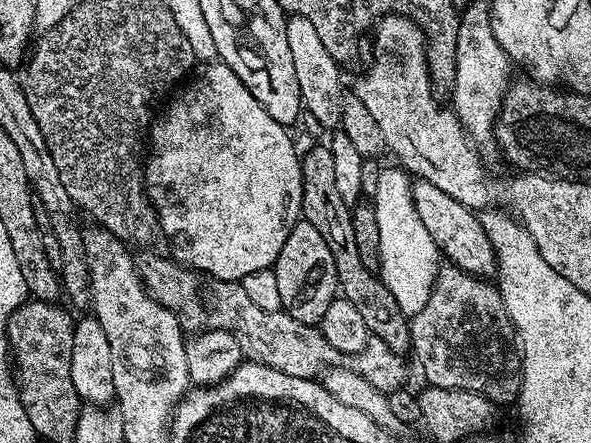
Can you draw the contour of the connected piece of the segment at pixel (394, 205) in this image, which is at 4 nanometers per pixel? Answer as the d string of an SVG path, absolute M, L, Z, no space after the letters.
M381 168L381 179L377 179L377 191L373 194L377 231L381 231L381 263L378 274L385 287L389 287L393 299L397 299L397 307L401 307L405 314L414 315L421 311L421 307L425 307L425 303L429 303L435 277L441 268L441 254L413 207L412 178L402 168L394 168Z

